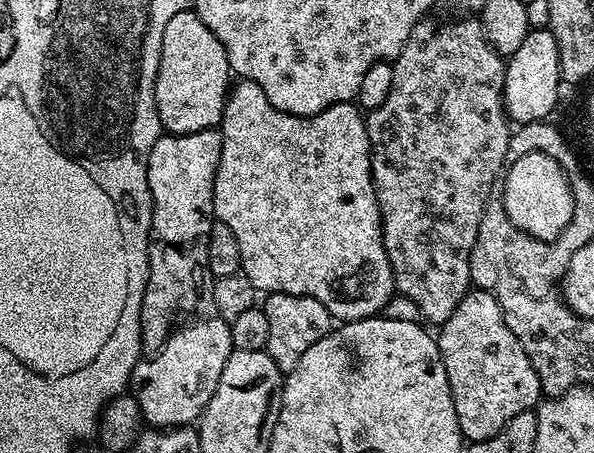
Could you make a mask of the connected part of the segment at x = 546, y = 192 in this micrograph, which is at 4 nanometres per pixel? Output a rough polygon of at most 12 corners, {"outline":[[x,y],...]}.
{"outline":[[544,152],[510,163],[508,218],[553,243],[572,215],[563,167]]}

